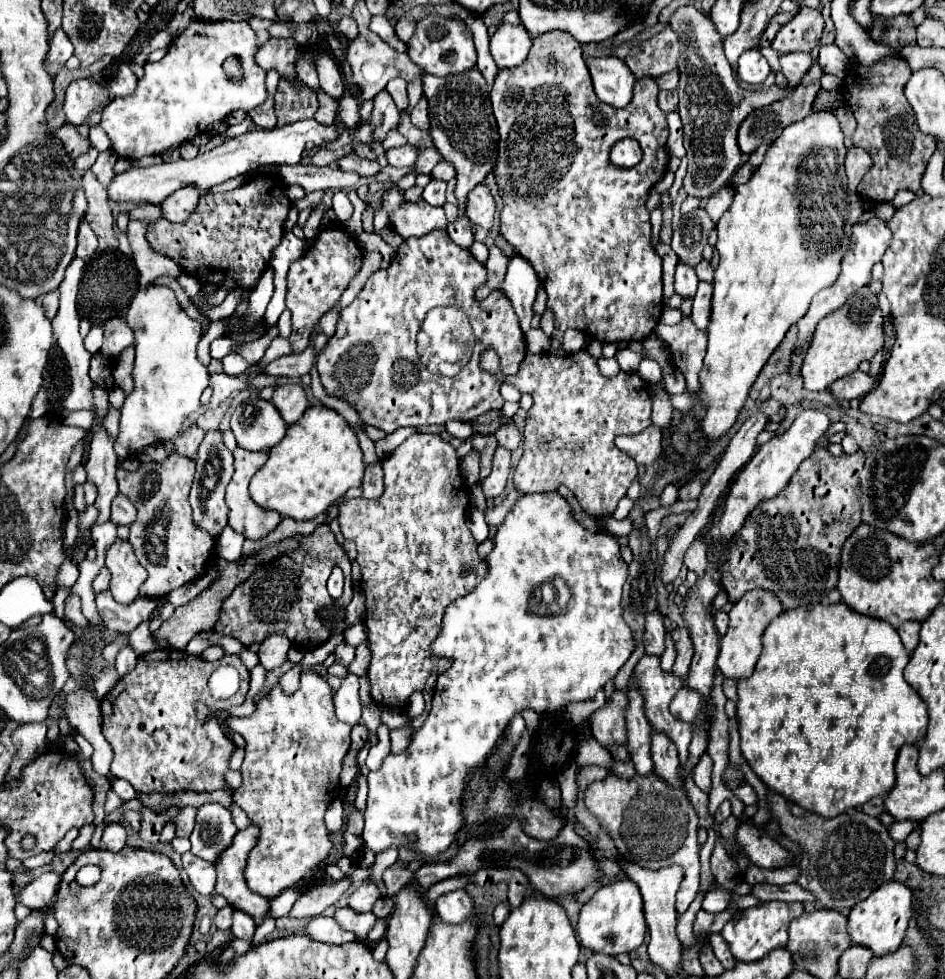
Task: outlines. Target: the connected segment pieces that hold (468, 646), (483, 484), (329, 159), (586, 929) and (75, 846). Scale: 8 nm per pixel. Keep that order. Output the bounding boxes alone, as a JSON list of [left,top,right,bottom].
[[363,491,635,859],[477,447,511,499],[311,149,343,167],[577,879,647,955],[72,824,95,851]]

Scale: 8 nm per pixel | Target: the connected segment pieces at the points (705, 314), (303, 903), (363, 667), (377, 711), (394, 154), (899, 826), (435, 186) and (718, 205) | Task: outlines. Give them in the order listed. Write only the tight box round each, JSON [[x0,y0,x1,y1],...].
[[691,283,713,329],[291,875,352,919],[348,643,371,677],[363,705,381,735],[387,145,417,167],[889,821,921,843],[423,179,447,205],[705,185,733,223]]

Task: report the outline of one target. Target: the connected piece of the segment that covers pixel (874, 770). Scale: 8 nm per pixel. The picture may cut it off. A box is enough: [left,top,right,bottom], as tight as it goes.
[737,601,927,817]

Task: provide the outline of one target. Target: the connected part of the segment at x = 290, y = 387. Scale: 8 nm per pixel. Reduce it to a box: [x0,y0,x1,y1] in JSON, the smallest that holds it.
[271,383,309,425]

